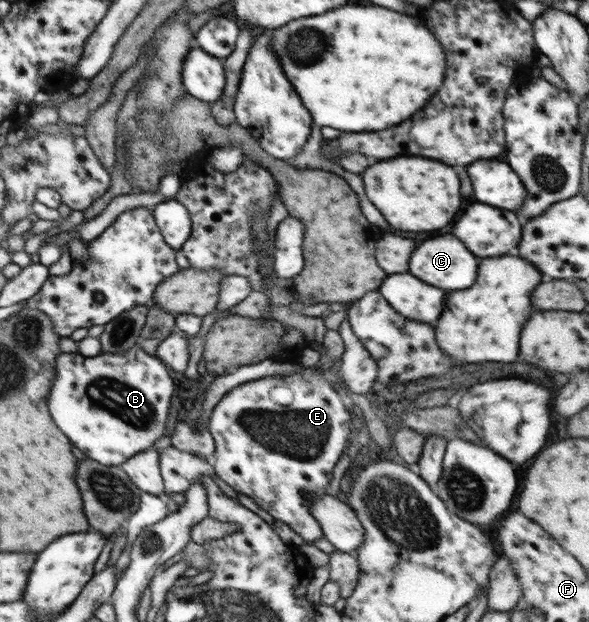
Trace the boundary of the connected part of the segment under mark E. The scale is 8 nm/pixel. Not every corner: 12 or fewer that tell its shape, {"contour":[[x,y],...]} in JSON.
{"contour":[[304,366],[231,389],[215,473],[302,536],[350,412]]}

